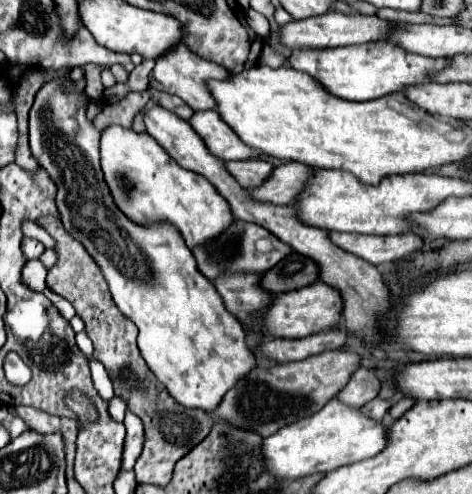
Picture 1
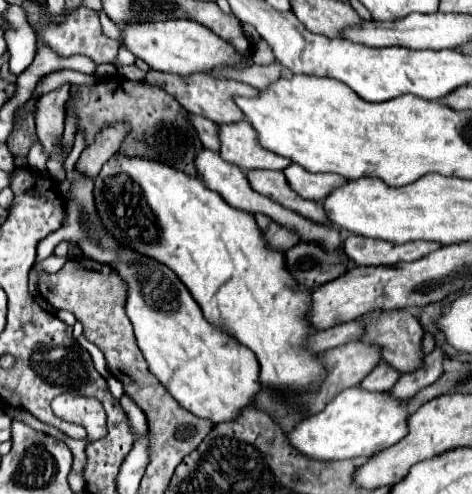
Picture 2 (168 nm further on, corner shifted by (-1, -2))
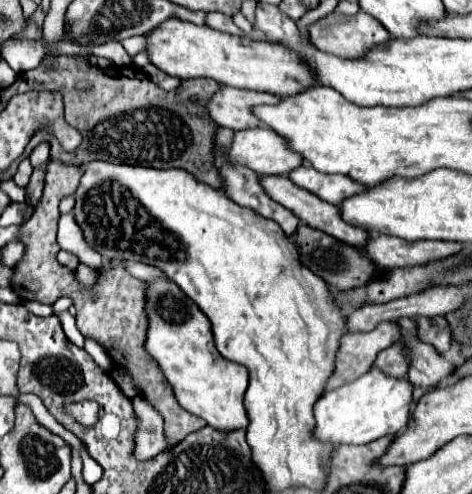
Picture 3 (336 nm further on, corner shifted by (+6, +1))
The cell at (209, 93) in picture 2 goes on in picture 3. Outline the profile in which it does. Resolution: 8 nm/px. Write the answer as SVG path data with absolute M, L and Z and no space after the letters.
M221 86L221 90L215 92L207 108L209 108L211 118L219 126L225 126L231 130L247 130L247 128L261 126L259 118L251 112L255 106L279 104L279 100L281 98L275 94Z

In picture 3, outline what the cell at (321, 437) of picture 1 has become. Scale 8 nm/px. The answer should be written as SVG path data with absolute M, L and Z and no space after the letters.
M371 368L351 384L325 392L315 404L315 436L333 444L369 444L381 436L397 434L411 418L413 384L407 378L393 378Z

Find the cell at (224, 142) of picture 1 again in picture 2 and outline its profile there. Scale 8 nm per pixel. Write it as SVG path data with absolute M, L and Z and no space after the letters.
M248 121L218 125L220 155L224 161L238 165L240 169L286 169L290 161L276 153L264 151L256 143L256 131Z

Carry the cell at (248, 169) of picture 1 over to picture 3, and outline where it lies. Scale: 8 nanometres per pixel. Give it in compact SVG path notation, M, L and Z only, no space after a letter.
M263 176L261 178L261 184L265 188L265 192L277 200L279 204L283 204L285 208L289 208L303 224L311 226L311 228L317 228L321 232L327 232L329 236L345 242L345 244L351 244L351 246L357 246L357 248L365 248L367 242L369 242L369 232L365 232L363 228L357 228L357 226L351 226L347 224L343 218L341 218L341 212L337 206L325 202L325 200L319 200L319 196L315 196L313 192L305 190L305 188L299 188L295 186L287 176Z

